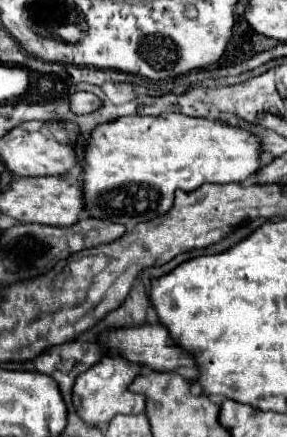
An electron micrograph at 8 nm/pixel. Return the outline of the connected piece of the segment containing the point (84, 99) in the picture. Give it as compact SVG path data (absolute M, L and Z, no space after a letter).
M77 91L69 97L71 103L71 111L81 115L81 113L93 113L101 107L101 99L93 93L85 93L85 91Z

